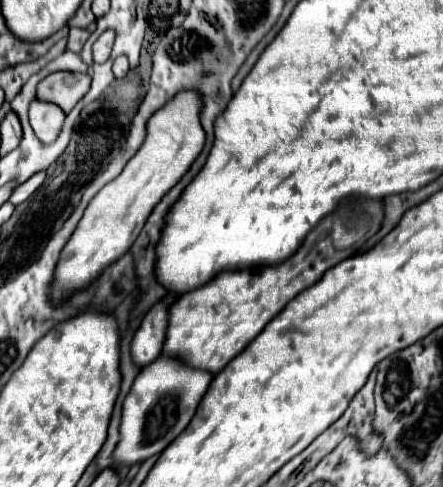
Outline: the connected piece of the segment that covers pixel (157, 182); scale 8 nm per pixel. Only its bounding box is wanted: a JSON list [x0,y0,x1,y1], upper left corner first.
[53,90,205,302]

